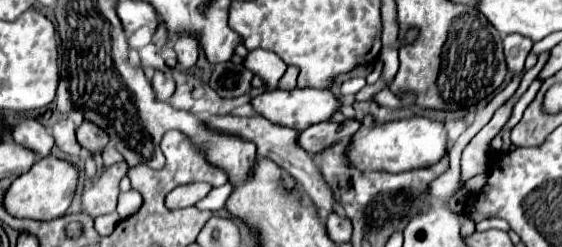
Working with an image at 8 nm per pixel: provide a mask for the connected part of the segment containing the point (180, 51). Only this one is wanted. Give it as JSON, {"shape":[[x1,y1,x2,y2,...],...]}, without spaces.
{"shape":[[178,36,174,42,174,50,178,56,178,62,184,68,190,68,196,64,198,60,198,50,200,50,200,42,192,36]]}

